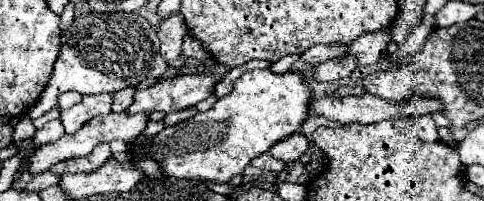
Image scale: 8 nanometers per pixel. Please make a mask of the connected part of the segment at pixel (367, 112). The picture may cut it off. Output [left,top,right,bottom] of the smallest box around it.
[311,92,443,124]

